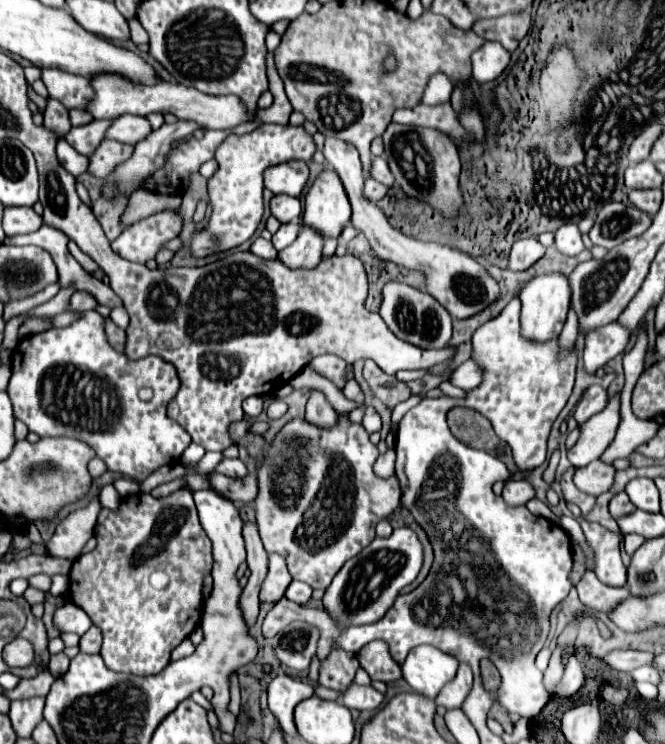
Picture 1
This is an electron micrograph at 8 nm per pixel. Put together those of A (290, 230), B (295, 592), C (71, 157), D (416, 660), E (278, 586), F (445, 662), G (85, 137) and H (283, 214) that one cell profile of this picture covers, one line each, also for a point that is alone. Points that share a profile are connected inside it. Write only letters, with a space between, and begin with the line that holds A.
A
B
C
D F
E
G
H

